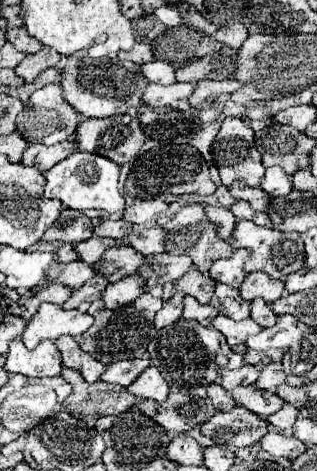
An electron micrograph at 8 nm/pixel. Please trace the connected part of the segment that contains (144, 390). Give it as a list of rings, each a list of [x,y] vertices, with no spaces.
[[[147,367],[129,387],[127,387],[133,395],[143,397],[143,399],[155,399],[155,401],[165,401],[169,395],[169,383],[163,379],[161,371],[157,371],[157,367]]]

